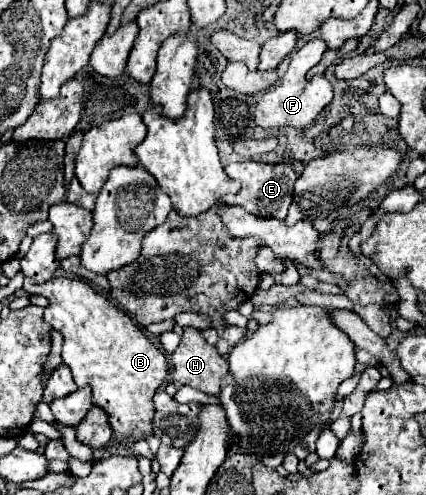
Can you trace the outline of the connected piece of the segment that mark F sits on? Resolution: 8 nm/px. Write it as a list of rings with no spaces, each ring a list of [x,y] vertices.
[[[314,36],[292,56],[292,62],[290,62],[288,72],[284,74],[284,80],[276,88],[266,90],[262,94],[262,98],[258,100],[256,112],[254,112],[256,126],[260,126],[260,128],[282,128],[282,126],[304,128],[332,102],[332,86],[328,80],[324,80],[320,76],[306,80],[308,70],[320,62],[320,56],[324,54],[324,50],[326,50],[324,40]]]

